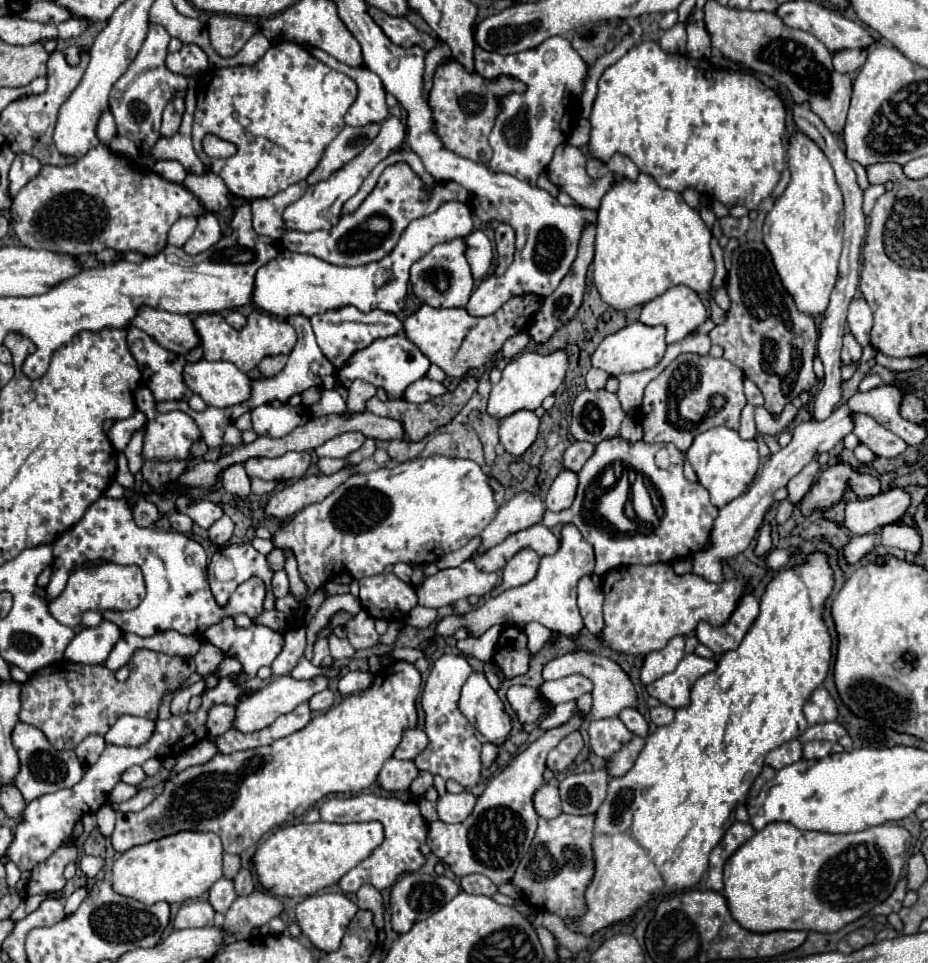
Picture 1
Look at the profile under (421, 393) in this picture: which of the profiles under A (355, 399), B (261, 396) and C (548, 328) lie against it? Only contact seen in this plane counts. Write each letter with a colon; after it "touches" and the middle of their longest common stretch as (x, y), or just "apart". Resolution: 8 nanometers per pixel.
A: apart
B: apart
C: apart

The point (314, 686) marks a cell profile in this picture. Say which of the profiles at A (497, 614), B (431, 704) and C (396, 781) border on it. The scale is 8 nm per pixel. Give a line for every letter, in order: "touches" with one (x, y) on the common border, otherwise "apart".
A: apart
B: apart
C: apart

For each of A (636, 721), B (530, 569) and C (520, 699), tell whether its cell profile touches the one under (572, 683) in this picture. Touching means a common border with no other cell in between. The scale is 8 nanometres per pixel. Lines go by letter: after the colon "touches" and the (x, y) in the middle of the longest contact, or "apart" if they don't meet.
A: apart
B: apart
C: touches (540, 698)

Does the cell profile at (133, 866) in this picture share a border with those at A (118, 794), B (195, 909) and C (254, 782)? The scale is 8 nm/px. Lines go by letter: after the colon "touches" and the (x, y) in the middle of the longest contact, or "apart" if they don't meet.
A: apart
B: touches (191, 900)
C: touches (173, 835)

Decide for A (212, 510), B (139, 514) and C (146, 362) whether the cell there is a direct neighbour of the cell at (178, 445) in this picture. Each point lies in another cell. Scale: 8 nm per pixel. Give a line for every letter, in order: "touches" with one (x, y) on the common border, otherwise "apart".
A: apart
B: apart
C: touches (151, 390)

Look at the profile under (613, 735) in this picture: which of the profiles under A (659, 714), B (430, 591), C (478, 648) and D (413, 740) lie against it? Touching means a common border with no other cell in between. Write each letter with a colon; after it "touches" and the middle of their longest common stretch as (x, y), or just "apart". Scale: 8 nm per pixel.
A: apart
B: apart
C: apart
D: apart

